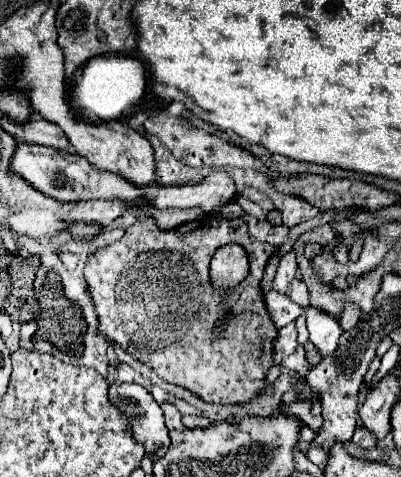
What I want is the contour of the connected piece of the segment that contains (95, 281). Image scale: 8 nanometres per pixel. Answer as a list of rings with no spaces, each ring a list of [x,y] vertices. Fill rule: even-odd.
[[[206,216],[168,232],[160,232],[152,218],[144,218],[144,222],[128,226],[120,242],[96,252],[84,268],[88,291],[100,318],[100,332],[120,344],[120,348],[124,348],[136,360],[148,364],[162,380],[190,390],[204,402],[220,406],[246,404],[254,400],[262,388],[266,388],[266,374],[274,366],[274,338],[278,330],[272,324],[260,288],[260,280],[272,252],[274,246],[256,242],[248,236],[244,218]],[[232,242],[238,242],[248,252],[250,272],[228,294],[220,294],[210,282],[210,260],[220,246]],[[224,312],[234,312],[234,316],[222,328],[220,336],[216,336],[216,322]]]

